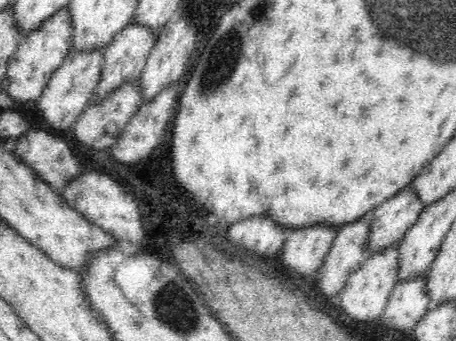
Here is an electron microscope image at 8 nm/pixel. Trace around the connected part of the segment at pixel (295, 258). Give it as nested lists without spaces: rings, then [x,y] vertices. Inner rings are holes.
[[[304,226],[287,231],[287,238],[281,248],[281,261],[283,266],[290,268],[296,276],[312,276],[322,266],[326,255],[329,253],[331,243],[336,238],[336,226]]]

